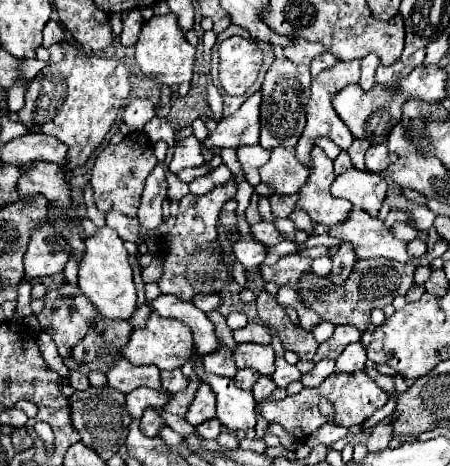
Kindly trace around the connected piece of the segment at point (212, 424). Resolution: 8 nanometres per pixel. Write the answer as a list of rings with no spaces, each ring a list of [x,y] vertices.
[[[217,418],[207,420],[207,422],[203,422],[203,424],[197,426],[197,432],[199,432],[203,438],[217,438],[217,436],[221,434],[221,430],[223,430],[223,426],[221,426],[221,422],[219,422]]]

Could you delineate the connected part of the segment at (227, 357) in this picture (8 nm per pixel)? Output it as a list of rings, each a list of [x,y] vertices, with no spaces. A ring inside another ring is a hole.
[[[219,346],[213,354],[205,354],[203,364],[205,364],[205,372],[213,372],[217,376],[233,378],[237,374],[237,366],[233,364],[233,354],[225,346]]]

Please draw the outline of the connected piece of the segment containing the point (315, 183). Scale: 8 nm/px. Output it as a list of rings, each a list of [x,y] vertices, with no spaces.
[[[313,148],[311,152],[313,170],[309,174],[307,184],[299,190],[297,206],[305,208],[311,220],[325,224],[329,228],[343,224],[351,212],[351,204],[347,200],[339,200],[331,196],[329,188],[335,180],[333,174],[333,160],[321,148]]]

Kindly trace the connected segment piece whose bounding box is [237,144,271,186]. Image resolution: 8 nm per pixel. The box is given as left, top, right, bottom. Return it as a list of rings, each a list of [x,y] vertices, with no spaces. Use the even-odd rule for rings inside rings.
[[[257,144],[257,146],[241,146],[237,150],[237,156],[239,156],[239,162],[243,166],[243,172],[245,172],[245,180],[251,184],[251,186],[257,186],[261,180],[259,180],[259,168],[269,160],[271,156],[271,150],[265,150],[267,156],[263,156],[263,148]]]

